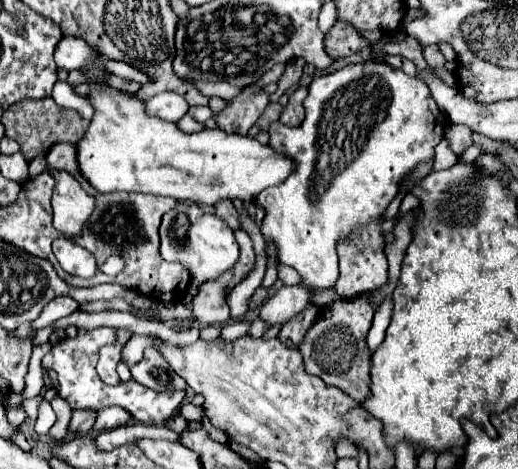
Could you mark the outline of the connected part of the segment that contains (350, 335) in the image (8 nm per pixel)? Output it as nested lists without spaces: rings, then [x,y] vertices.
[[[367,295],[347,299],[347,301],[335,301],[319,311],[319,319],[315,325],[307,331],[299,351],[303,355],[305,371],[309,375],[315,375],[323,379],[329,385],[339,387],[349,397],[353,397],[357,403],[363,403],[369,397],[369,369],[371,369],[371,353],[365,343],[367,331],[373,323],[373,307],[367,299]]]

